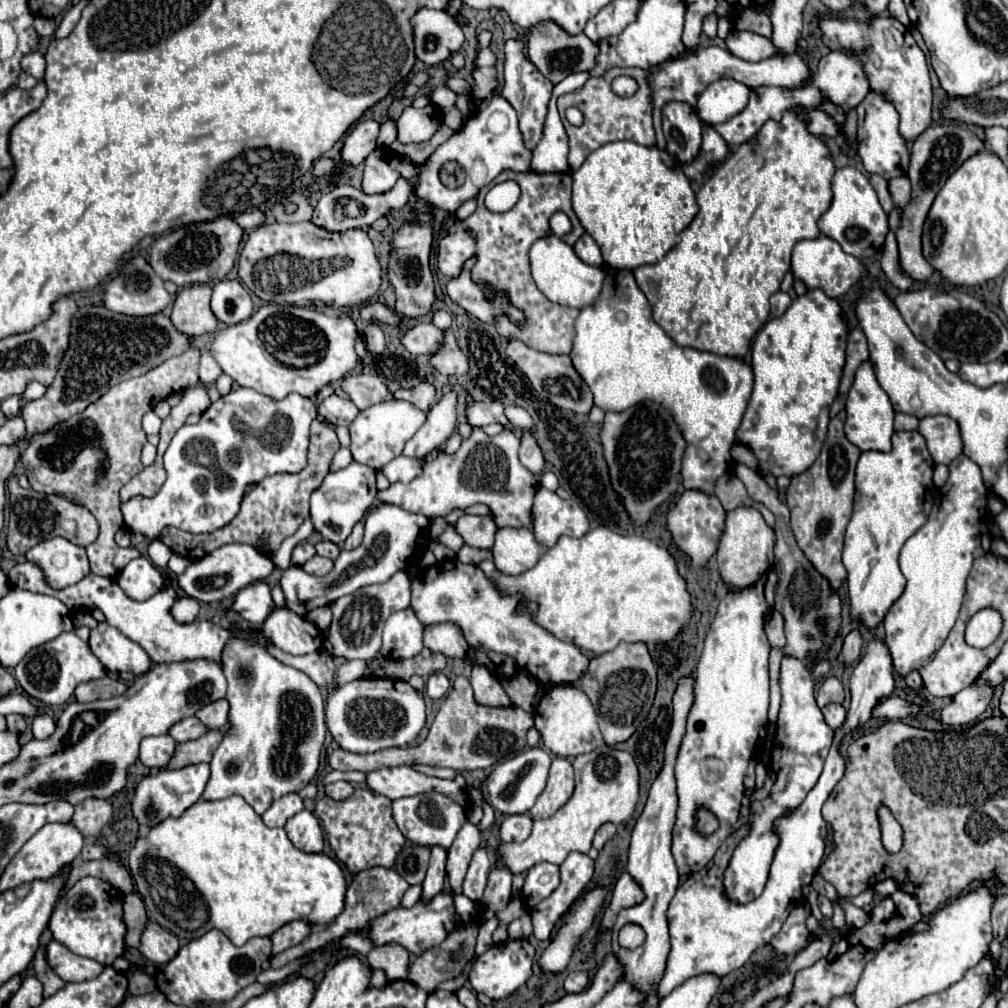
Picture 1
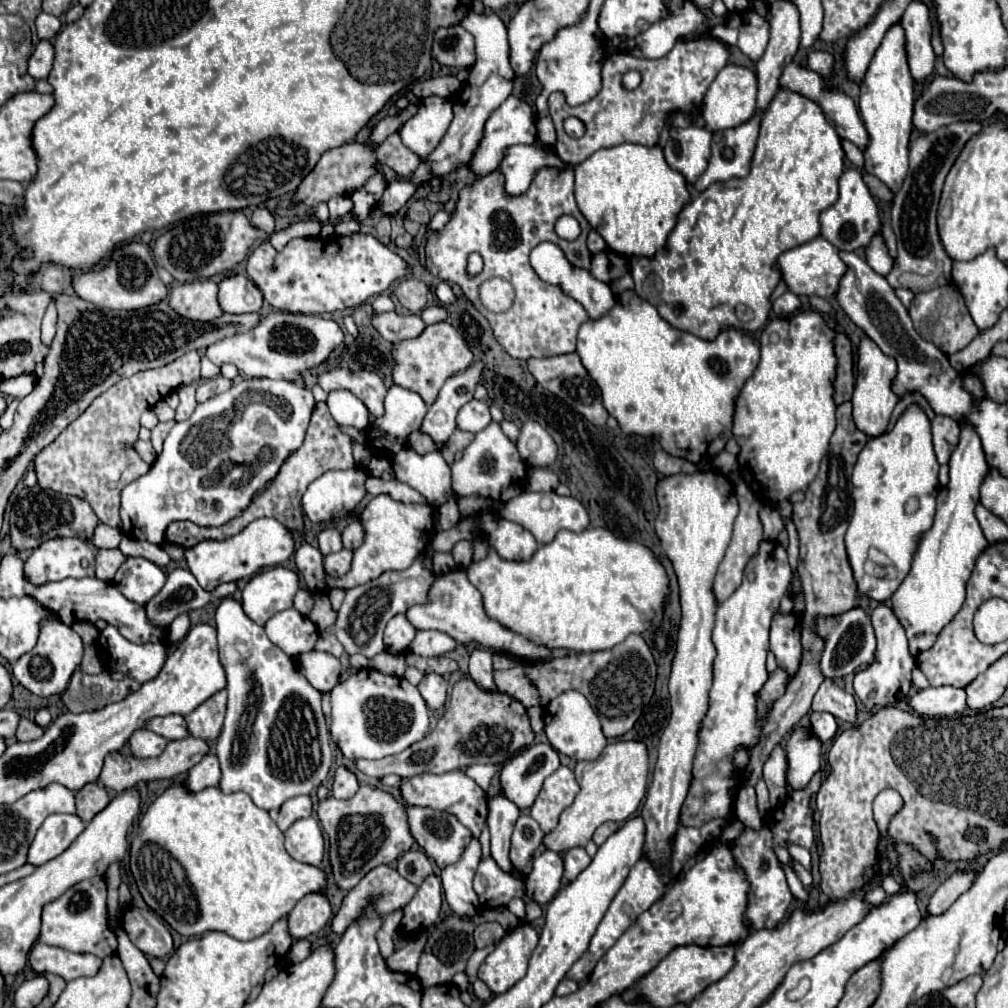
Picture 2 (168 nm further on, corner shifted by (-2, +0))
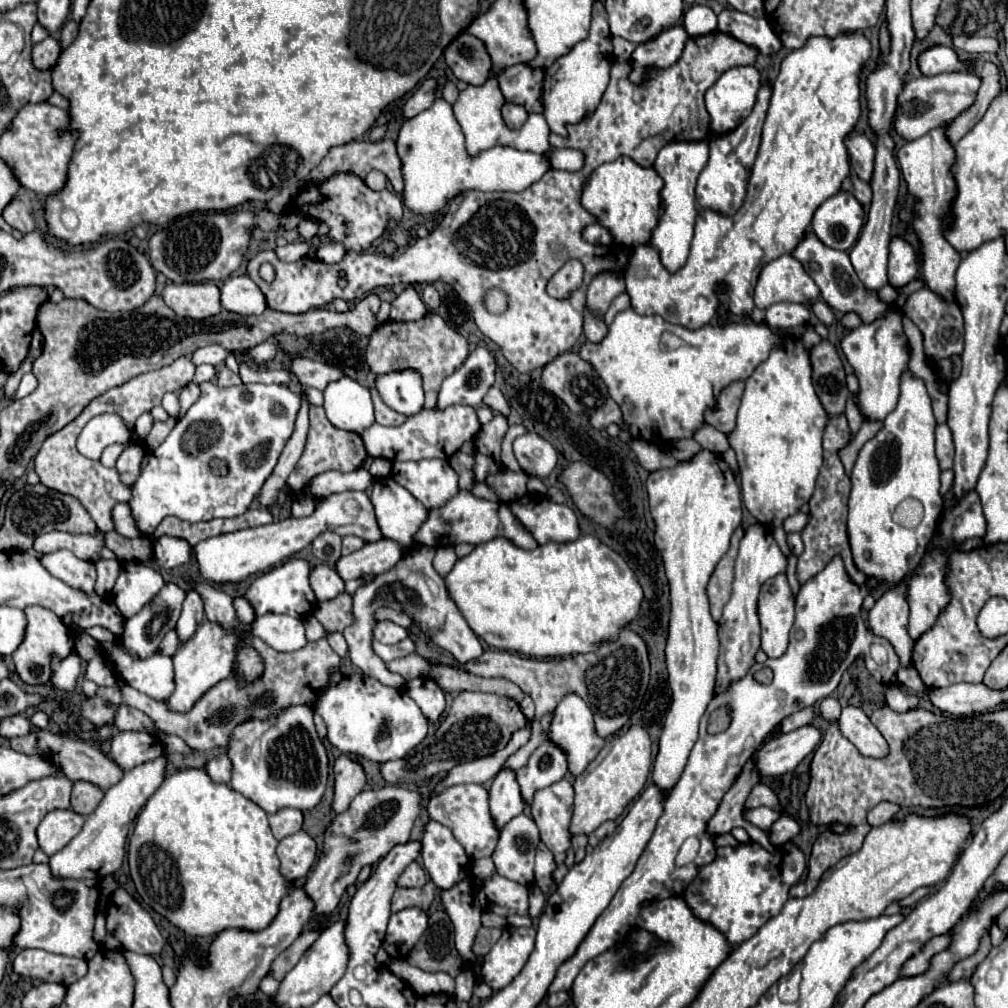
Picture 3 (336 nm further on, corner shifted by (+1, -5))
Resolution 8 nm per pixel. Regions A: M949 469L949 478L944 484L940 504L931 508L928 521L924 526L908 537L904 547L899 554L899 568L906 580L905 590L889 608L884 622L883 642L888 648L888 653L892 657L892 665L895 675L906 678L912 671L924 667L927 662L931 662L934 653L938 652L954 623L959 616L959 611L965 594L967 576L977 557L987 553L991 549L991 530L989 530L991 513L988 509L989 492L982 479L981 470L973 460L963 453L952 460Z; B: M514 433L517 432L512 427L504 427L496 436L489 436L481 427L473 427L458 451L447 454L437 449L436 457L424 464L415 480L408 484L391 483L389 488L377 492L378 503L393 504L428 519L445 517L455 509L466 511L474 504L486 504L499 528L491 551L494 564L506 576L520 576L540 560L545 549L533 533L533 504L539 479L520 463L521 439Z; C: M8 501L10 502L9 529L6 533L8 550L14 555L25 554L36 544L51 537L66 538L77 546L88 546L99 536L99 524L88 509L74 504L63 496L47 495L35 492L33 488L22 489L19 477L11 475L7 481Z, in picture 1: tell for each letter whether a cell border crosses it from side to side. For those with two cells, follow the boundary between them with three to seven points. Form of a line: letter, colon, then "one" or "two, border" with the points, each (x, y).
A: one
B: two, border (499, 529), (502, 526), (511, 526), (527, 527), (532, 531)
C: one

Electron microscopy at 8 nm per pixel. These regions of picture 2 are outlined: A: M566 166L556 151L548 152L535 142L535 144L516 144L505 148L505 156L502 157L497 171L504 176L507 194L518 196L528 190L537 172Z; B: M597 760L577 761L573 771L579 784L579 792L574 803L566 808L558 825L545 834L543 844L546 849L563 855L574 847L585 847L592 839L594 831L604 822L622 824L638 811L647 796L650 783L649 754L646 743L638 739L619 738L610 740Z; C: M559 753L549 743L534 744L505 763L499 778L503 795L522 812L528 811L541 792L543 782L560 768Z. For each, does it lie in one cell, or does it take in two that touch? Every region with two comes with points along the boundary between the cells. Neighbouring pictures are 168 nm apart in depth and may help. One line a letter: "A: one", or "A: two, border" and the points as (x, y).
A: one
B: one
C: one

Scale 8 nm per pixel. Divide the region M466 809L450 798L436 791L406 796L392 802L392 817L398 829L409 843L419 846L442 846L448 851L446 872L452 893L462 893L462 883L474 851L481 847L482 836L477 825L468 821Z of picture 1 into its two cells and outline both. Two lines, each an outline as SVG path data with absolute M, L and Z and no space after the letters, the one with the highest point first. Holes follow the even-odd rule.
M436 791L414 796L406 796L392 802L392 817L398 829L409 843L419 846L442 846L448 851L458 831L468 821L466 809L450 798Z
M467 821L458 831L452 846L448 848L446 863L447 880L454 895L462 893L462 883L474 851L484 844L482 836L484 834L478 826Z

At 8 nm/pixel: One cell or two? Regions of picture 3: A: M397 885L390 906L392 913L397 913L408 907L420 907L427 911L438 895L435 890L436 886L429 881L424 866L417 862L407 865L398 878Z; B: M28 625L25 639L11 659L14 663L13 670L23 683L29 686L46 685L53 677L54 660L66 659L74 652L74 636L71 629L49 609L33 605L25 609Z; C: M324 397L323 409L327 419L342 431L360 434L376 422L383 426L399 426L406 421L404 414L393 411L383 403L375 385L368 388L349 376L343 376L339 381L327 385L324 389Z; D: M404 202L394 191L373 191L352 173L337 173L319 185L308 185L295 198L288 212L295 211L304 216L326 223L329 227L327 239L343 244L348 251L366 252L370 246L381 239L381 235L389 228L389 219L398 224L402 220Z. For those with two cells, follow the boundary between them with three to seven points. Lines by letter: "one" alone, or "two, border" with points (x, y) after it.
A: two, border (429, 881), (421, 887), (397, 886)
B: one
C: two, border (369, 388), (372, 405), (375, 422)
D: one

